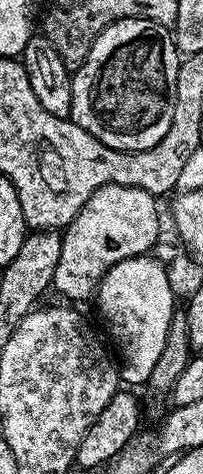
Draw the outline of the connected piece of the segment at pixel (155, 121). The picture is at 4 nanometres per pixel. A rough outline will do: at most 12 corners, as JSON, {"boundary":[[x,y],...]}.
{"boundary":[[119,19],[72,77],[71,120],[150,149],[174,121],[181,52]]}

